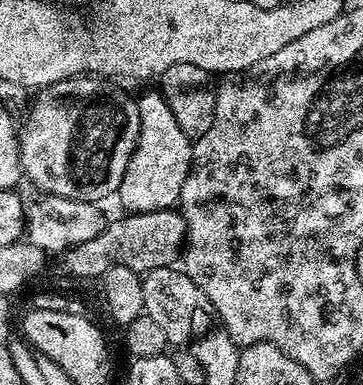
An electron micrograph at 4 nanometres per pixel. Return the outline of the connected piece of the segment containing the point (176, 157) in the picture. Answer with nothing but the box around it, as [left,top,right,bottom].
[116,92,193,214]

